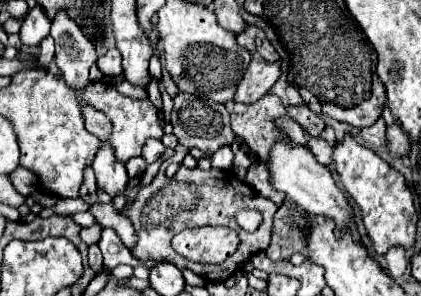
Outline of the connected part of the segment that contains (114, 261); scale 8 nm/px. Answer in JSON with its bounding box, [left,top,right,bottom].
[99,228,159,270]

